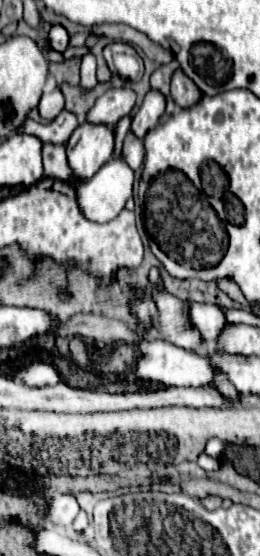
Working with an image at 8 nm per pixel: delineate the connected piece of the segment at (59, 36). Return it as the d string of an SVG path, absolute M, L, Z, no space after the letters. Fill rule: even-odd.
M54 24L54 26L50 26L50 30L48 30L48 42L50 42L50 48L52 48L52 50L64 52L64 50L68 48L68 32L66 32L62 26Z

